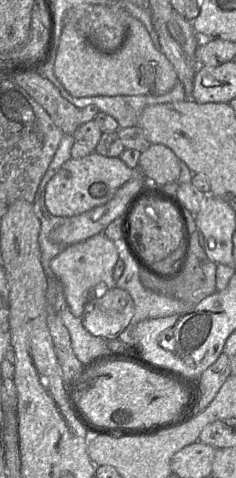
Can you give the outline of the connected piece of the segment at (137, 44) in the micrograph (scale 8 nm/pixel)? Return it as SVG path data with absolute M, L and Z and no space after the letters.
M129 17L127 36L124 43L113 53L104 53L98 50L80 35L73 24L65 24L59 40L54 73L66 91L76 98L118 95L159 96L169 92L179 81L172 64L162 52L156 49L147 29L134 17Z

